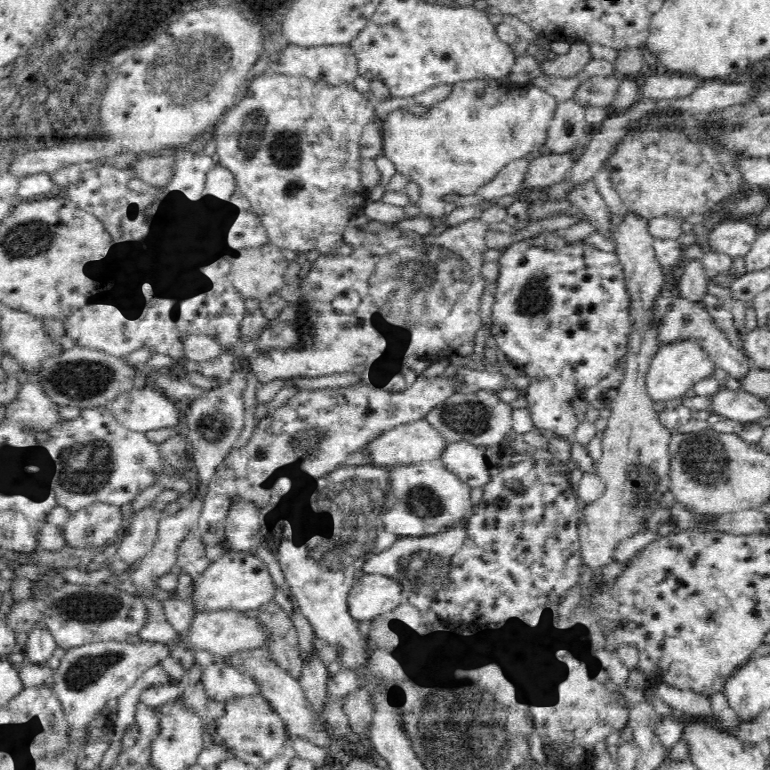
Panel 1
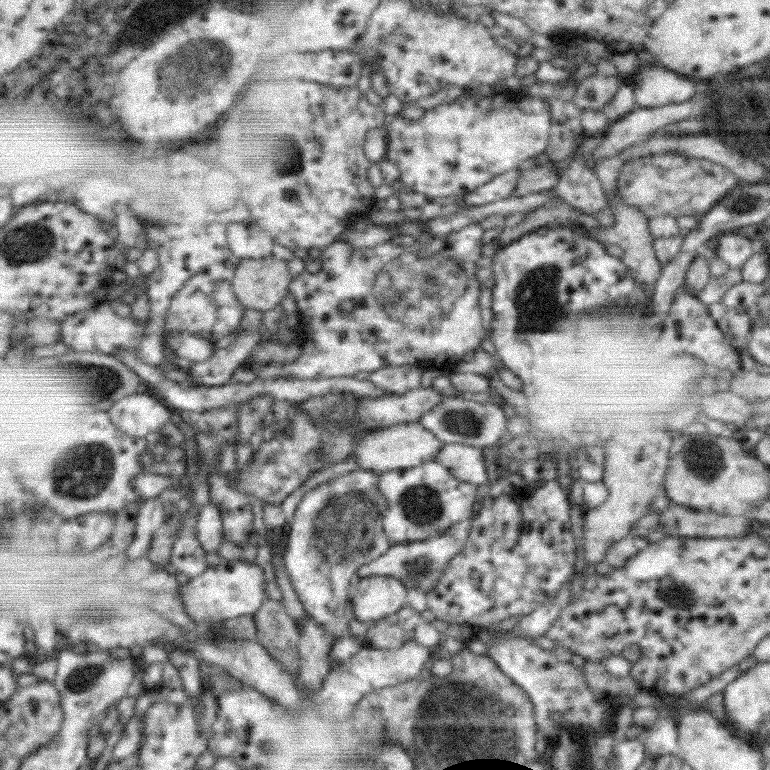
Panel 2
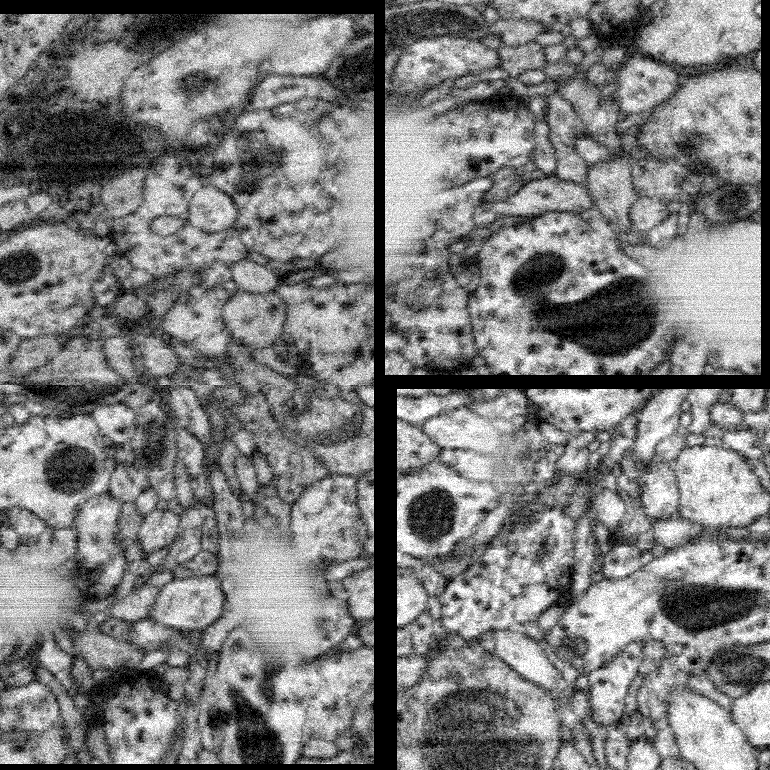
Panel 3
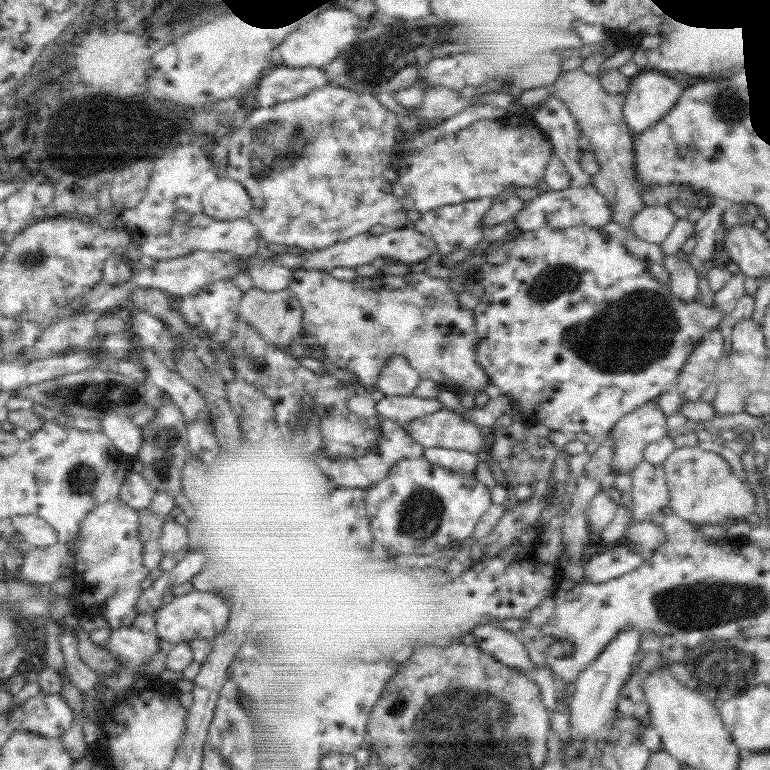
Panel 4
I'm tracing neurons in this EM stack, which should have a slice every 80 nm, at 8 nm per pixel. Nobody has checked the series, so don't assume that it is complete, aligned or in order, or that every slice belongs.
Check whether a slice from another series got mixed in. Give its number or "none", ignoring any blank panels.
none

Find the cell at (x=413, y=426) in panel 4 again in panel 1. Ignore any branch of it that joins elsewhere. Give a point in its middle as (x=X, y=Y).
(x=481, y=420)

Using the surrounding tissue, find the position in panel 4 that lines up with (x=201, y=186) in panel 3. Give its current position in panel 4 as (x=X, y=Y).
(x=212, y=172)

